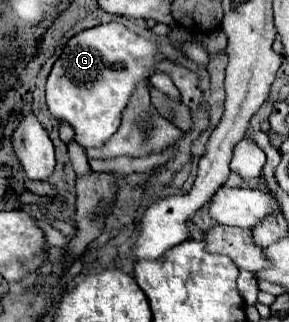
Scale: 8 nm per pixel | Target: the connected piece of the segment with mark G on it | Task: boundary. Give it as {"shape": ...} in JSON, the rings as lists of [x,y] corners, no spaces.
{"shape":[[[104,23],[92,29],[86,29],[78,35],[74,35],[62,55],[58,57],[58,61],[54,63],[48,81],[46,81],[46,103],[50,113],[56,119],[62,119],[66,123],[70,123],[76,131],[76,141],[82,147],[100,147],[108,137],[112,137],[118,127],[120,127],[120,117],[124,107],[128,105],[128,99],[136,87],[138,81],[142,81],[144,77],[150,77],[150,67],[156,63],[156,55],[158,55],[158,47],[156,41],[148,41],[136,33],[132,33],[130,29],[126,29],[120,23]]]}

